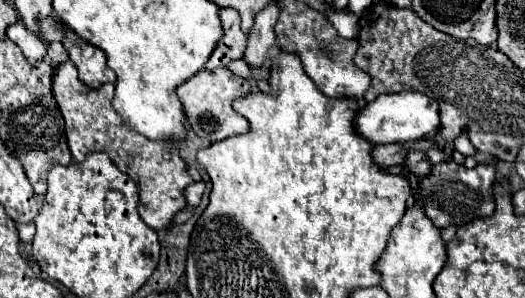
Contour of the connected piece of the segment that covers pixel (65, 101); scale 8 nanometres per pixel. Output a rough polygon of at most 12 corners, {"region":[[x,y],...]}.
{"region":[[71,61],[53,95],[73,159],[107,153],[137,183],[141,219],[163,229],[193,183],[173,145],[151,141],[89,89]]}

